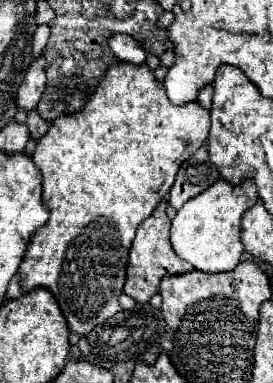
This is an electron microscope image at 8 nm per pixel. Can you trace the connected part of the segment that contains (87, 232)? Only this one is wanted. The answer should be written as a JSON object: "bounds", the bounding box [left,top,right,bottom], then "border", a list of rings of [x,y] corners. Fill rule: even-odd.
{"bounds":[20,62,210,336],"border":[[[118,62],[108,68],[96,92],[86,106],[70,116],[54,120],[36,144],[34,164],[42,172],[42,202],[50,212],[48,222],[34,234],[30,248],[20,264],[20,288],[32,292],[46,288],[56,298],[72,334],[88,336],[98,324],[104,324],[122,310],[118,298],[126,280],[128,252],[136,236],[136,228],[154,212],[154,208],[170,192],[176,172],[208,138],[210,112],[198,102],[186,106],[170,104],[166,90],[156,82],[152,70]]]}

